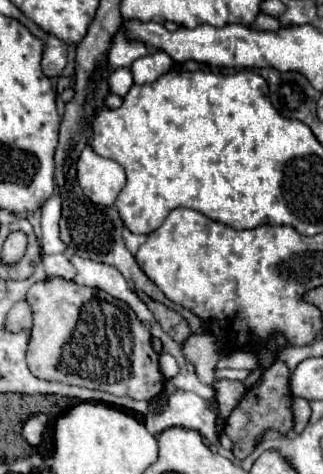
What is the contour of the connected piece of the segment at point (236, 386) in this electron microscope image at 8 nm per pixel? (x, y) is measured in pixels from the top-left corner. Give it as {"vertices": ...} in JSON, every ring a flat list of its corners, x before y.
{"vertices":[[216,379,214,383,216,391,216,401,218,401,218,417,226,421,226,417,236,409,240,403,240,397,244,397,246,389,240,381,230,381,230,379]]}

